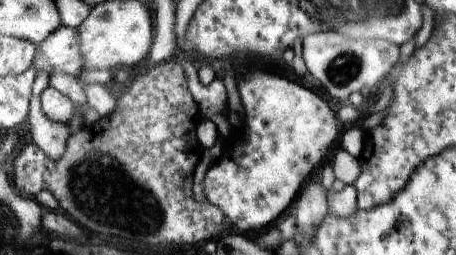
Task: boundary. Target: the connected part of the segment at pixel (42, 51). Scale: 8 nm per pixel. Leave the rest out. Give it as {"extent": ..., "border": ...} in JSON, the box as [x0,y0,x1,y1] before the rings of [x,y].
{"extent":[32,26,83,78],"border":[[[59,26],[37,46],[32,64],[37,75],[47,73],[50,78],[67,74],[77,78],[83,69],[78,31]]]}

